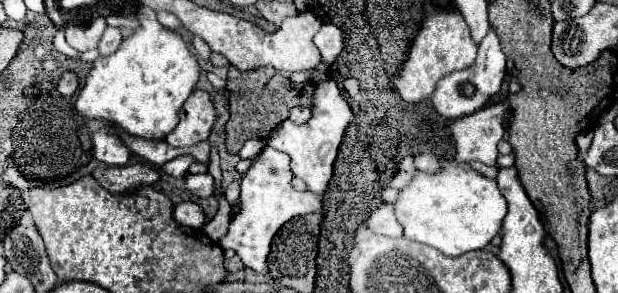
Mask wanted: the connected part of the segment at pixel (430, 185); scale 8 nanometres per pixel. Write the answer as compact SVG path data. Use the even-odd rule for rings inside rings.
M439 159L439 165L441 167L435 173L417 171L415 177L403 189L399 189L397 199L393 203L395 217L401 223L407 239L429 245L429 247L441 251L443 255L461 257L469 251L479 251L485 245L489 245L489 241L499 233L501 221L507 215L507 201L499 193L495 179L481 175L479 171L471 169L469 165L463 165L457 159Z

